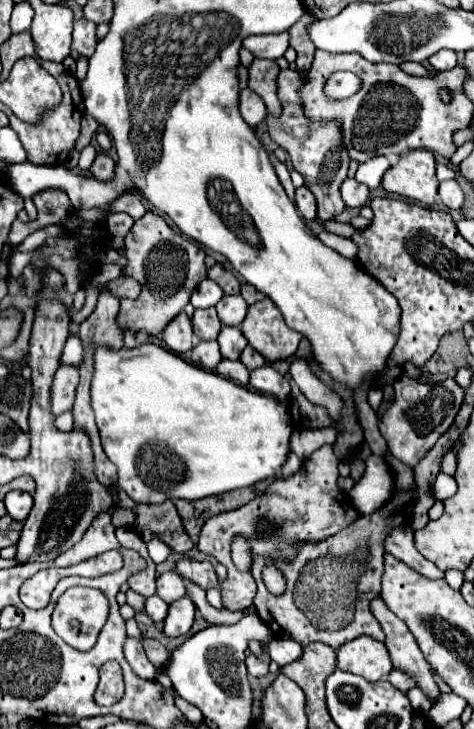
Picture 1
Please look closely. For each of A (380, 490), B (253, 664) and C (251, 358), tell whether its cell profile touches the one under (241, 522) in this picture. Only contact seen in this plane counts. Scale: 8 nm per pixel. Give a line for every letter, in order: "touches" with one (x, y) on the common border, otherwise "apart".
A: touches (352, 504)
B: apart
C: apart

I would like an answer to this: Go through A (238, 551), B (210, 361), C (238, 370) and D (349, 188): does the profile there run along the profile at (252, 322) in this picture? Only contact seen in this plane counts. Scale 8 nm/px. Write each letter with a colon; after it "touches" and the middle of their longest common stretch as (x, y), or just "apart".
A: apart
B: apart
C: apart
D: apart

